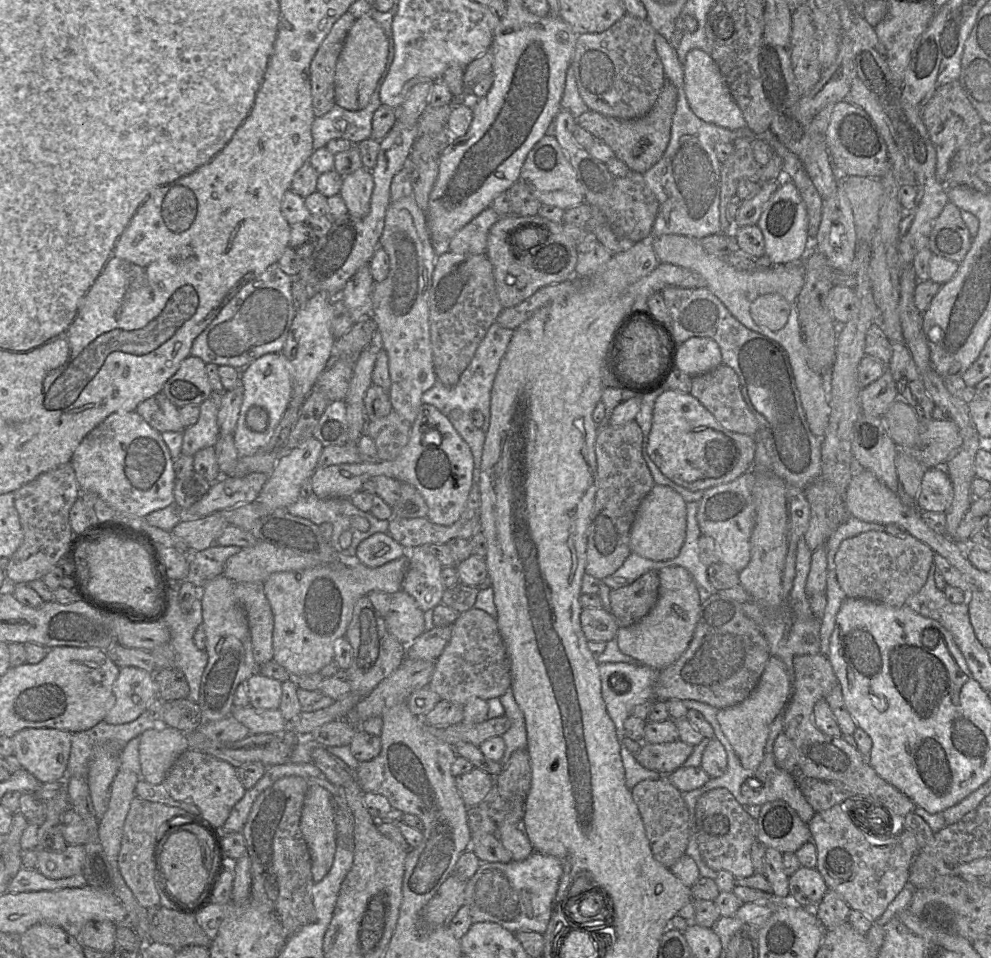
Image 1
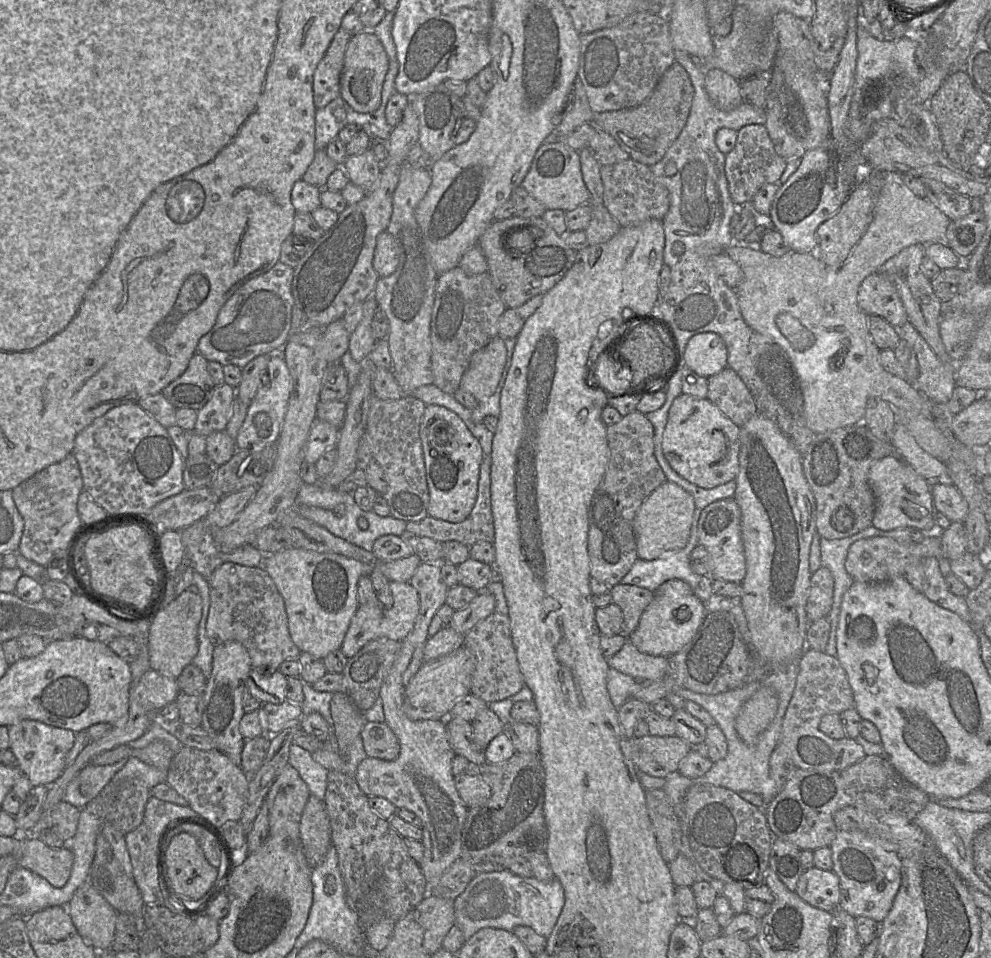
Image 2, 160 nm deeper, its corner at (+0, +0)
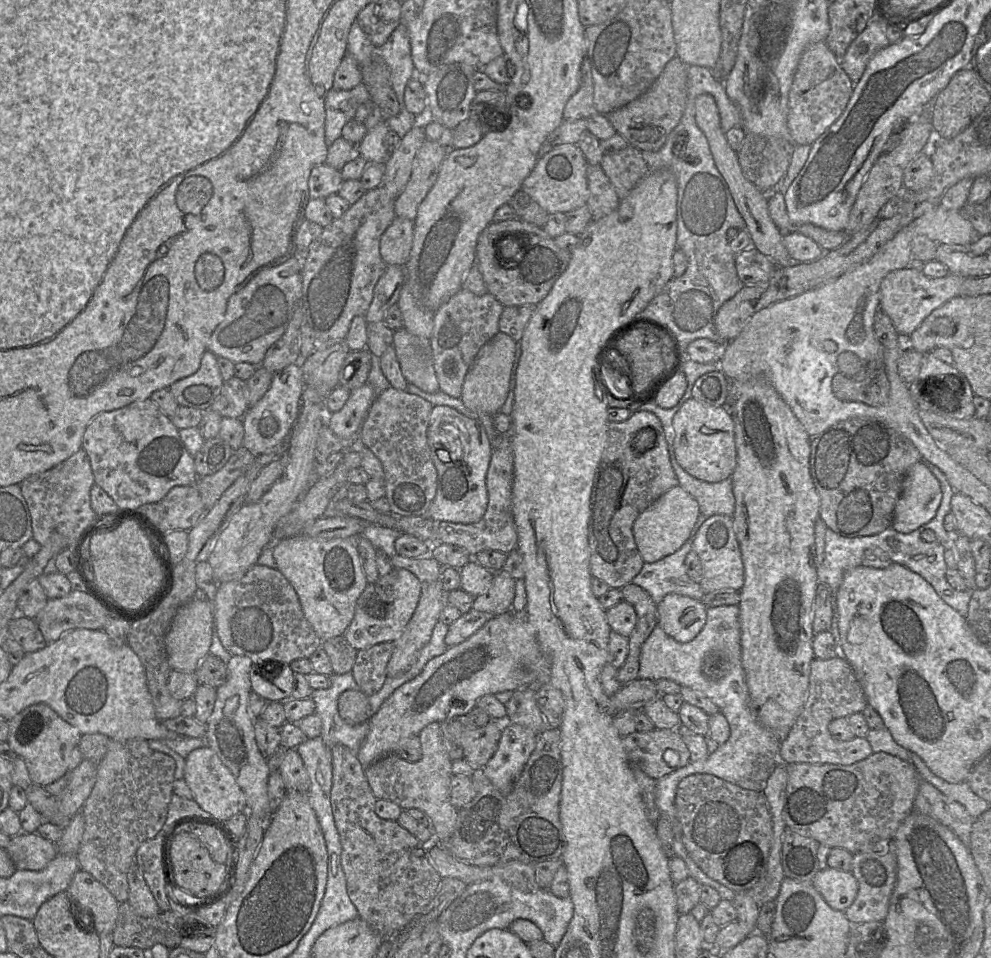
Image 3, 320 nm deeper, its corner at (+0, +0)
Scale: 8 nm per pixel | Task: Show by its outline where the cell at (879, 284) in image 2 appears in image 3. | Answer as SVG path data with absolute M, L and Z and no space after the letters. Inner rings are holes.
M917 266L894 270L887 274L880 284L879 309L890 317L900 336L903 339L908 338L933 310L959 296L964 278L954 273L941 278L931 278Z

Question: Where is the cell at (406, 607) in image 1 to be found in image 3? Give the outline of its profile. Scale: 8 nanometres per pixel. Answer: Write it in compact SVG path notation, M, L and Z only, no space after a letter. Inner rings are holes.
M393 568L385 575L379 576L375 583L367 585L357 600L354 618L344 633L349 644L358 650L365 650L374 645L397 640L404 632L408 622L413 616L421 595L422 585L417 577L406 569Z

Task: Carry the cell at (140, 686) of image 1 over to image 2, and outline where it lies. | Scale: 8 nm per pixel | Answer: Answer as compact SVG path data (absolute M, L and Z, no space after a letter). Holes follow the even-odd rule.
M149 669L136 685L141 705L147 711L158 712L167 704L174 702L180 693L176 679Z

